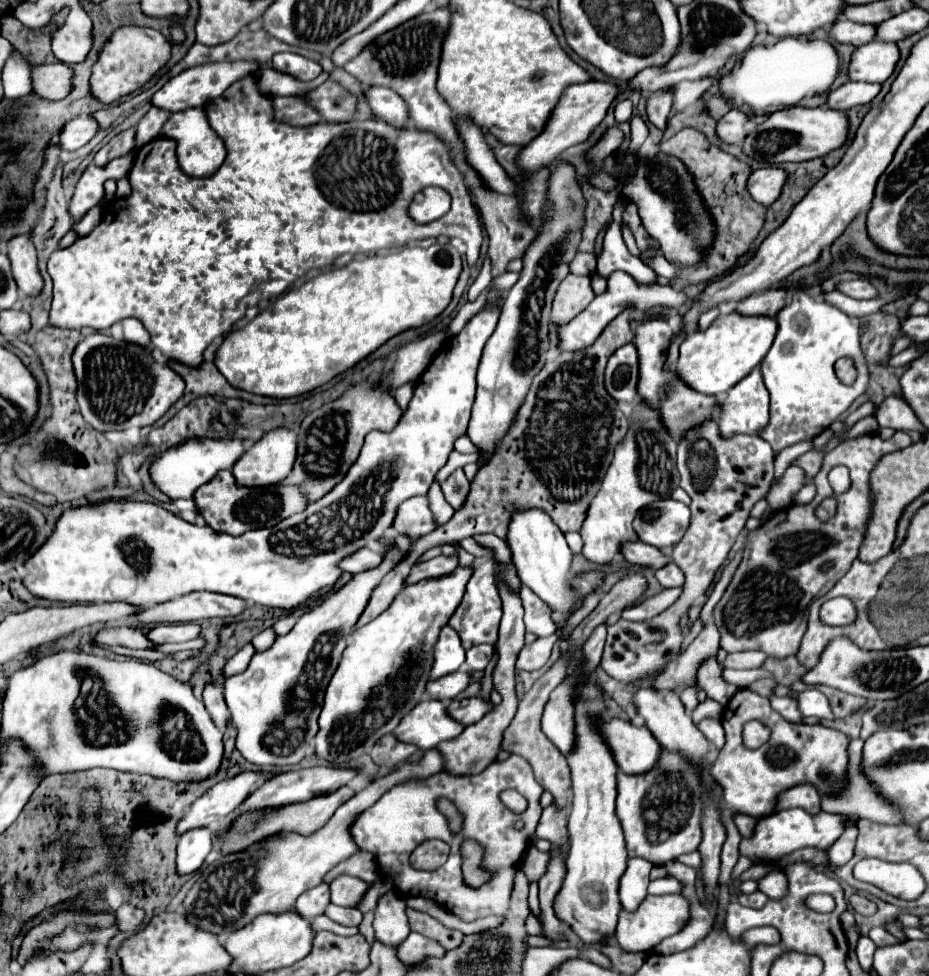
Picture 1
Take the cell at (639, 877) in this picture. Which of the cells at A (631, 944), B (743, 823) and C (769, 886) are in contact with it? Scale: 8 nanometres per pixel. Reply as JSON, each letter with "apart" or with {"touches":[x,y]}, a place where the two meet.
{"A":{"touches":[637,907]},"B":"apart","C":"apart"}

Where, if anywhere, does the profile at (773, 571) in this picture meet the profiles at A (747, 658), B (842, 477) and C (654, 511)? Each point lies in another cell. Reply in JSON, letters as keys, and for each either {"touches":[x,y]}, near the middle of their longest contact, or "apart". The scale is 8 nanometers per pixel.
{"A":{"touches":[750,650]},"B":{"touches":[831,485]},"C":"apart"}

